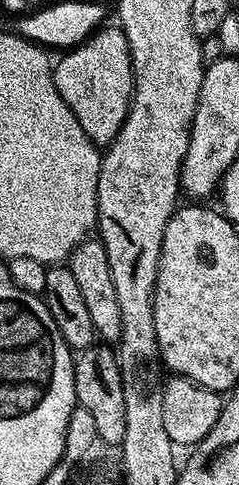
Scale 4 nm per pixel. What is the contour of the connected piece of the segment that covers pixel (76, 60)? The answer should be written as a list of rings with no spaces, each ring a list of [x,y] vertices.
[[[101,27],[88,39],[70,48],[61,62],[53,65],[53,82],[67,107],[79,119],[79,127],[87,131],[98,147],[107,147],[119,135],[129,102],[133,100],[133,60],[125,30]]]

